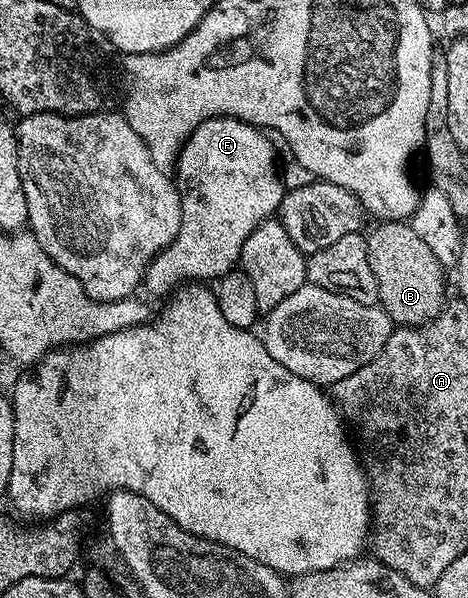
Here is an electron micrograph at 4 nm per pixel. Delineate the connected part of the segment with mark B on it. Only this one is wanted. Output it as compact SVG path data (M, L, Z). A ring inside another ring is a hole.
M380 221L375 225L377 227L371 234L367 234L366 241L369 266L378 281L380 306L397 326L420 326L421 323L427 323L439 313L447 300L445 268L436 259L428 244L416 234L415 226L411 222Z

